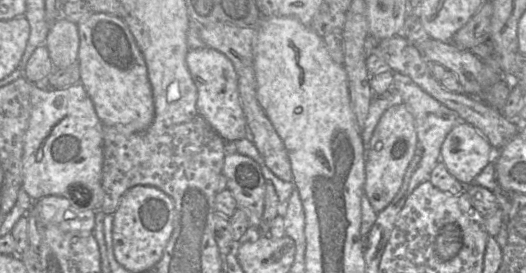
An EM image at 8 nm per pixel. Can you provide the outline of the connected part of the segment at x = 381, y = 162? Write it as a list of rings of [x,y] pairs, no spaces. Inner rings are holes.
[[[397,100],[380,118],[365,149],[364,195],[377,213],[385,209],[400,190],[406,170],[414,157],[416,146],[415,118],[409,108]]]

